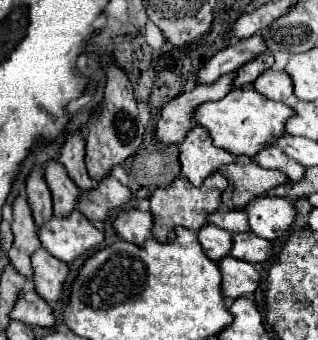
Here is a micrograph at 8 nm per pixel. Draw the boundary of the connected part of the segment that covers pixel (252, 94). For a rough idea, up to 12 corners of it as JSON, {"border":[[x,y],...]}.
{"border":[[253,87],[195,111],[217,147],[253,157],[295,109]]}

